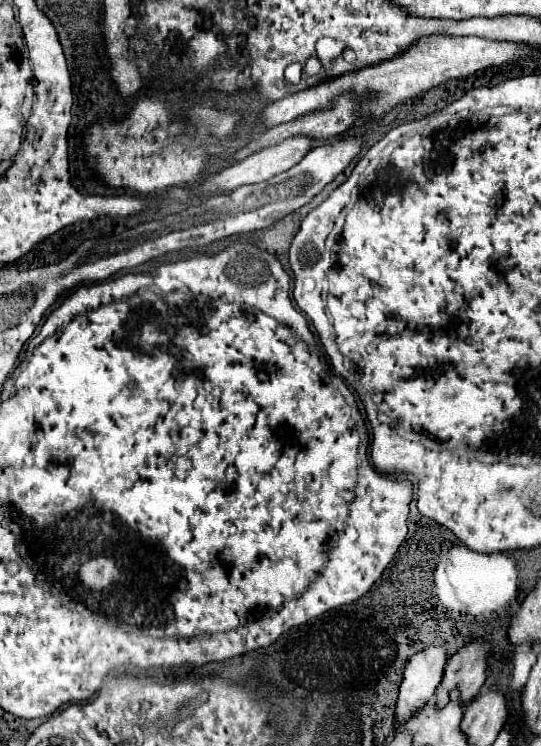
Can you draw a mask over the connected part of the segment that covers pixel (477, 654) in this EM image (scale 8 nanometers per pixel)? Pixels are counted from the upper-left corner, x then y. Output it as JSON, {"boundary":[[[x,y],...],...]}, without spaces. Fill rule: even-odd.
{"boundary":[[[476,641],[476,643],[460,649],[454,657],[450,657],[450,661],[446,663],[446,669],[444,669],[442,683],[436,689],[436,697],[434,697],[436,709],[442,709],[442,705],[448,703],[450,691],[454,691],[454,689],[458,689],[462,705],[468,705],[472,701],[472,697],[478,697],[480,687],[486,681],[488,649],[490,649],[490,645]]]}

